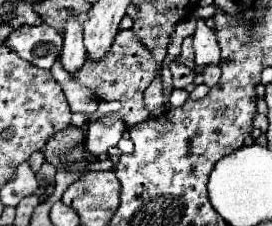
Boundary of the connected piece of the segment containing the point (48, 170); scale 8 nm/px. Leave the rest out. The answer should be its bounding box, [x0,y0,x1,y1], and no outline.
[37,162,57,198]

